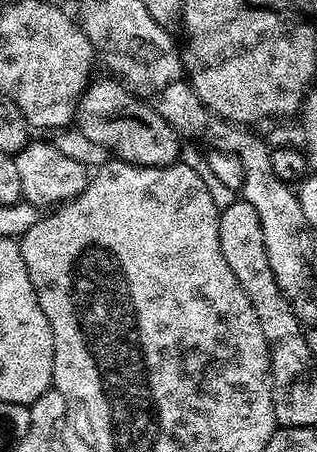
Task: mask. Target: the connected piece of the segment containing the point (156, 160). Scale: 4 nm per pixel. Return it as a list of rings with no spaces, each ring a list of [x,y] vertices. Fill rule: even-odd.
[[[110,76],[105,77],[99,82],[98,79],[91,81],[82,94],[82,98],[78,102],[76,128],[80,132],[84,132],[84,136],[88,136],[88,140],[100,144],[115,159],[131,162],[133,166],[173,166],[175,162],[179,161],[183,148],[183,143],[178,142],[179,131],[174,130],[172,124],[168,124],[168,120],[164,120],[164,116],[157,114],[147,102],[143,102],[141,98],[131,94],[121,81]]]

